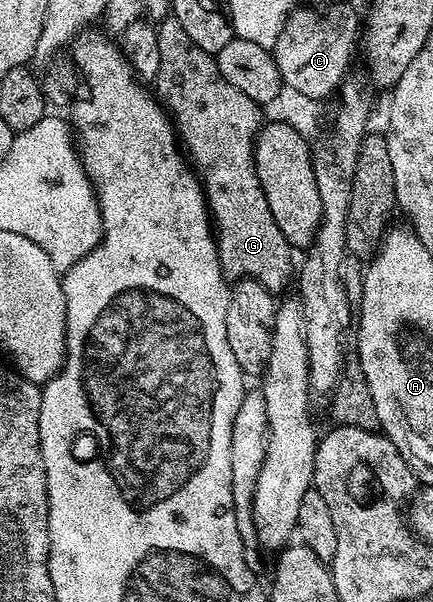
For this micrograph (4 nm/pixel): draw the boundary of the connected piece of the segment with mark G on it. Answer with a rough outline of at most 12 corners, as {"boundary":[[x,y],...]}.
{"boundary":[[178,21],[153,92],[204,186],[218,266],[292,281],[254,171],[263,110]]}

